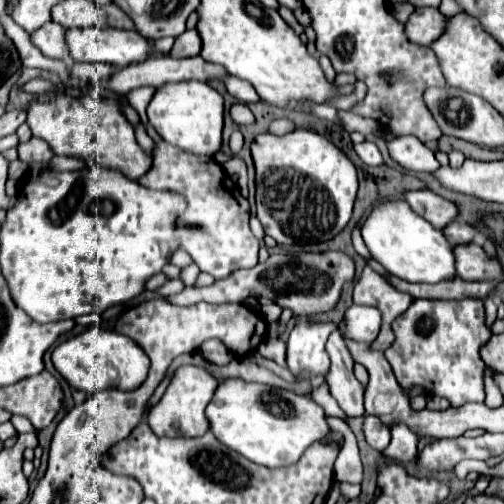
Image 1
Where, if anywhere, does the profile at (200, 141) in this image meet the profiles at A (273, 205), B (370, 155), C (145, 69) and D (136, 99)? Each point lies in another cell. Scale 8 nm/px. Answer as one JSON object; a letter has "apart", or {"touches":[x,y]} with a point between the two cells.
{"A":"apart","B":"apart","C":{"touches":[182,81]},"D":{"touches":[147,106]}}

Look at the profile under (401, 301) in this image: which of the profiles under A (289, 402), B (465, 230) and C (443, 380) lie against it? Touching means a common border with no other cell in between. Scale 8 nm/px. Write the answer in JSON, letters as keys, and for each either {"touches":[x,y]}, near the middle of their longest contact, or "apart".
{"A":"apart","B":"apart","C":{"touches":[393,322]}}

